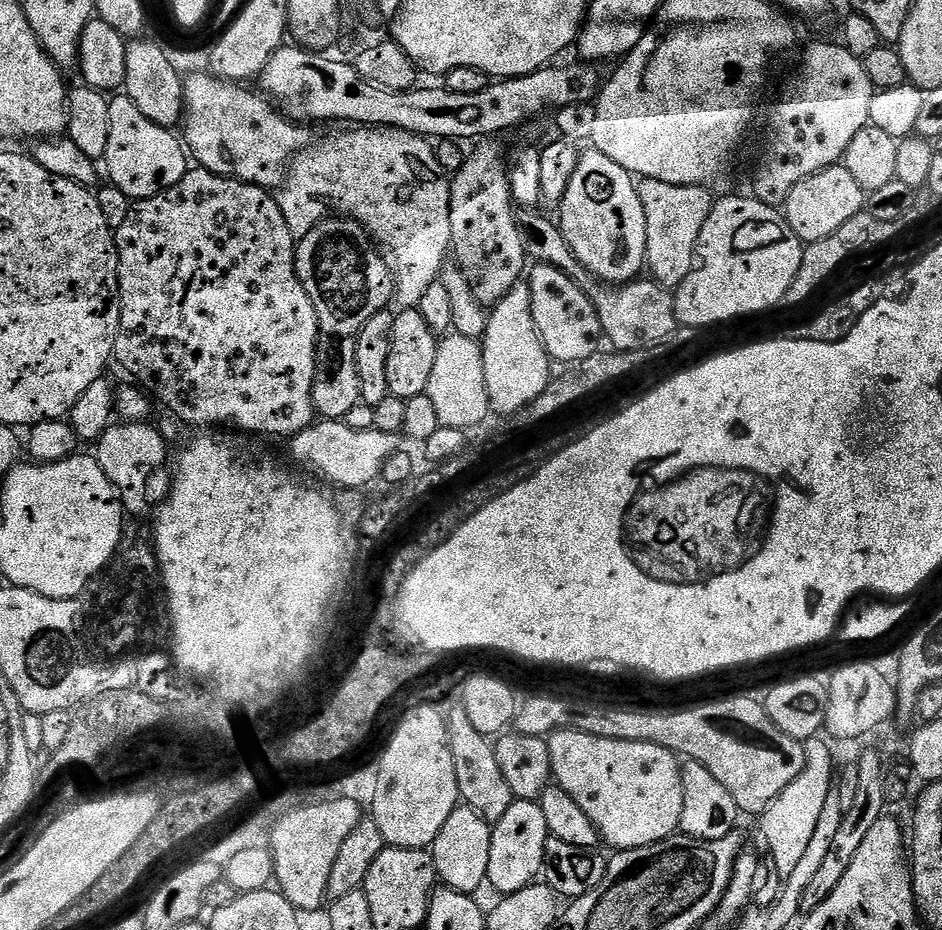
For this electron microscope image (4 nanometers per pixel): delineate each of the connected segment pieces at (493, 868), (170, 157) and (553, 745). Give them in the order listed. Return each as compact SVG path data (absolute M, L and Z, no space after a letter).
M513 799L510 810L502 814L492 830L487 883L493 884L500 894L511 894L527 888L541 875L548 838L546 817L542 815L539 803L535 800Z
M113 95L108 105L110 142L106 142L102 164L103 167L108 167L111 187L122 190L122 194L135 202L154 198L180 182L190 169L190 156L181 137L171 127L155 124L150 118L146 118L128 95Z
M560 728L547 737L547 741L555 783L586 810L605 845L608 843L612 850L625 852L677 835L682 818L682 764L675 752L646 742L594 738L575 728Z

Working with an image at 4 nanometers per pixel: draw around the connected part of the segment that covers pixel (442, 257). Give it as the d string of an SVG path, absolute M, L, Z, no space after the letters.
M356 126L348 131L352 132L332 136L329 140L317 139L296 153L278 189L282 218L286 218L286 226L290 226L290 234L297 242L306 238L306 234L329 215L324 204L336 211L333 213L355 220L383 249L391 263L395 303L400 303L401 309L417 307L426 290L439 281L440 272L450 256L452 182L449 173L442 170L435 147L423 136L383 126Z

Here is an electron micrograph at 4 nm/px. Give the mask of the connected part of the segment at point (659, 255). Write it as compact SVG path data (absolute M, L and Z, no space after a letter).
M641 179L638 187L646 214L647 271L663 288L675 290L698 263L696 245L700 243L706 218L710 218L714 196L704 186L674 186L657 180Z

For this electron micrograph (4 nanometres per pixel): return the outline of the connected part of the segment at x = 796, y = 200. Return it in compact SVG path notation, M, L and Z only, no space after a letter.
M843 163L814 174L810 178L802 178L794 190L786 198L782 206L784 221L794 230L794 234L805 245L818 242L822 238L830 238L834 230L846 226L850 218L854 218L859 212L865 211L866 193L862 186L858 186L854 174L846 170Z

